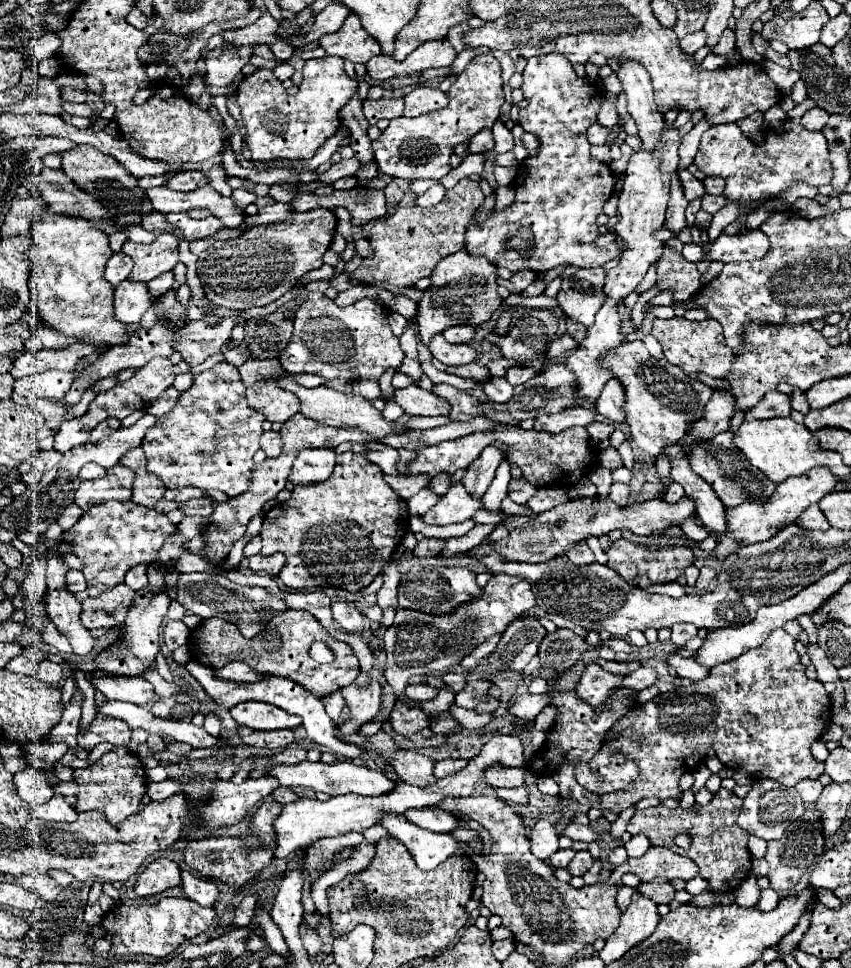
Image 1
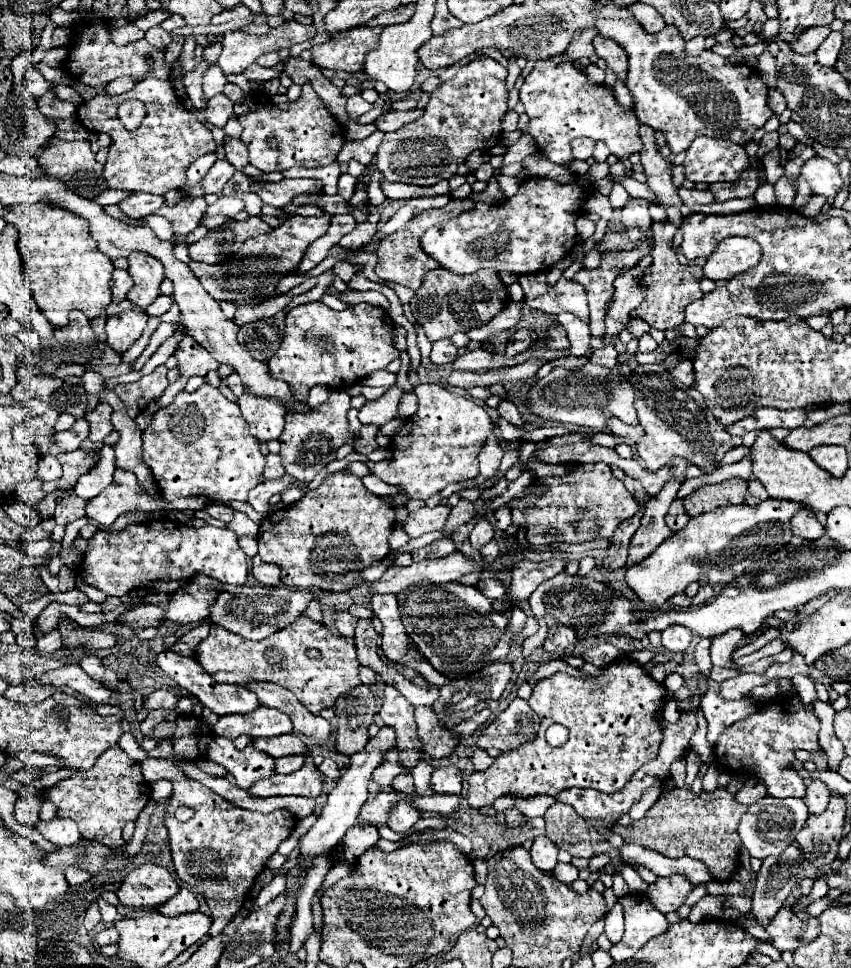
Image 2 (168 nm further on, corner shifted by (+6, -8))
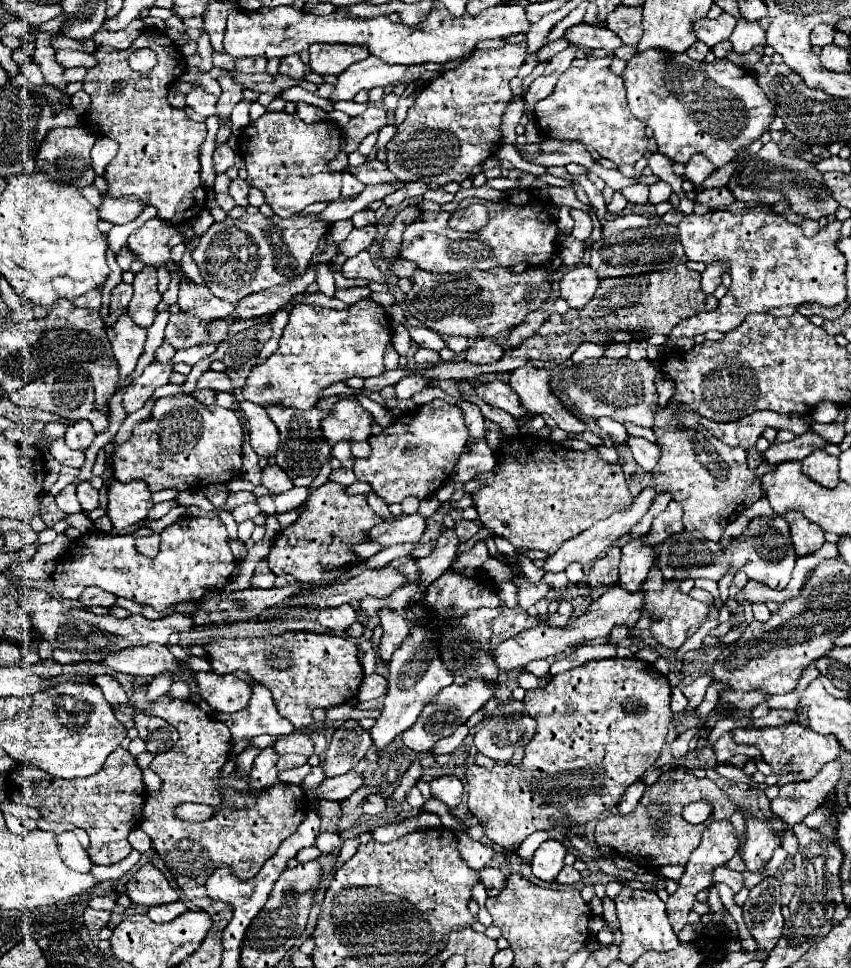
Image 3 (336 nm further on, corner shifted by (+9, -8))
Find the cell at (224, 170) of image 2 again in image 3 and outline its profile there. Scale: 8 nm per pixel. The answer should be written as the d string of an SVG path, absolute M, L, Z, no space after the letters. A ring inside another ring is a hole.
M225 143L225 145L219 145L213 153L213 163L215 163L215 175L221 175L225 173L229 167L233 167L235 163L235 151Z

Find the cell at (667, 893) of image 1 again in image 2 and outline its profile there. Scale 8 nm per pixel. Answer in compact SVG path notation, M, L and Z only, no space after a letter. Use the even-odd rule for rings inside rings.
M668 875L668 877L658 877L646 891L646 897L652 901L652 905L660 913L670 913L676 911L680 905L684 905L686 897L694 885L682 877L682 875Z

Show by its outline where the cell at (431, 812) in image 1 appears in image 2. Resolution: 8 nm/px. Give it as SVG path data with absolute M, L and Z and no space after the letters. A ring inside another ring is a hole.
M398 799L398 801L390 807L388 827L390 827L392 831L402 833L402 831L408 831L418 819L420 819L420 813L418 813L412 805L404 803L404 799Z

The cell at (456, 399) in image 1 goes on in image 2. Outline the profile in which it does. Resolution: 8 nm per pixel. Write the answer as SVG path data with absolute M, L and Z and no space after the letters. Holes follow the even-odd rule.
M416 385L414 393L418 397L418 411L410 419L406 419L402 429L392 437L392 455L378 463L368 461L366 467L388 485L402 487L408 499L428 499L430 495L440 493L450 483L460 483L464 479L476 477L476 457L486 437L492 435L492 419L476 401L470 401L440 385Z

